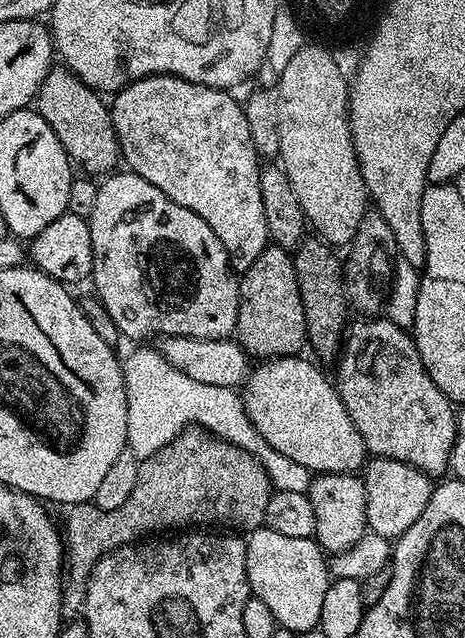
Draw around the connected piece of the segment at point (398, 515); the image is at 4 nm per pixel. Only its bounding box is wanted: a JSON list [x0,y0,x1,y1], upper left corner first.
[362,457,434,541]

